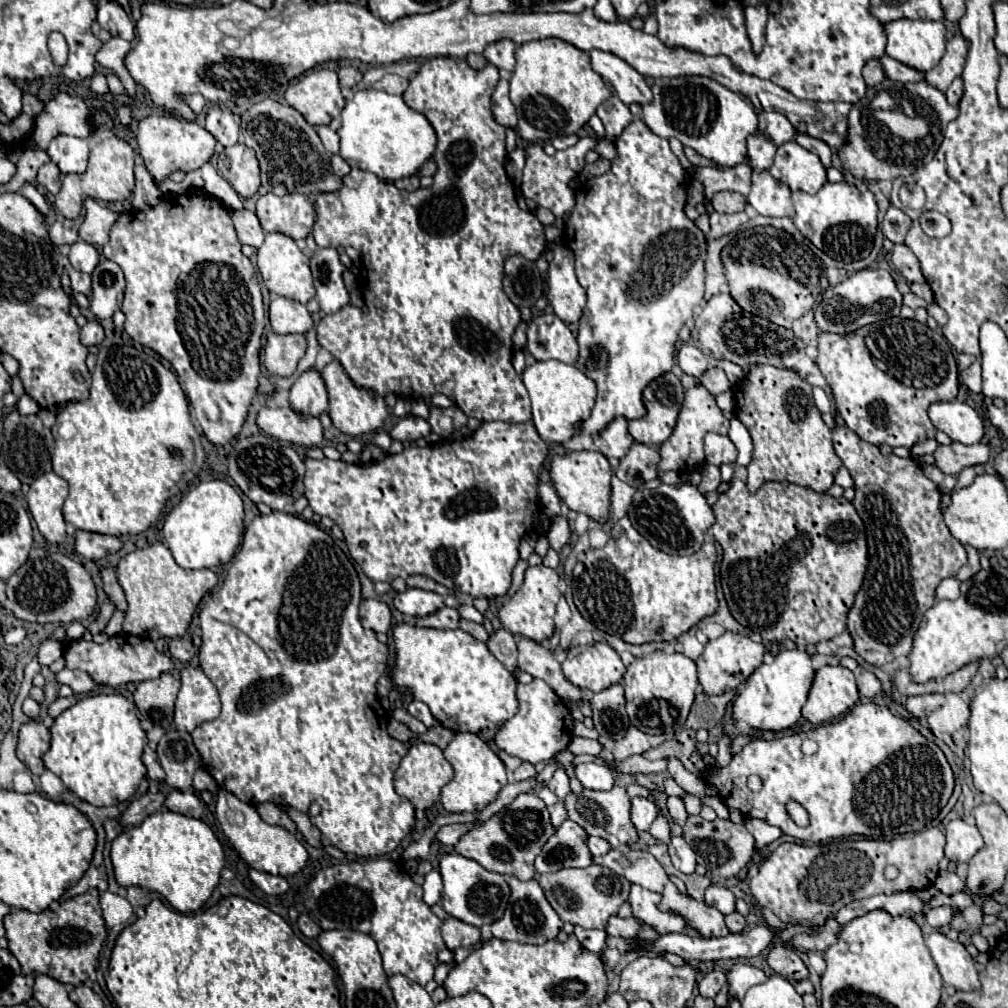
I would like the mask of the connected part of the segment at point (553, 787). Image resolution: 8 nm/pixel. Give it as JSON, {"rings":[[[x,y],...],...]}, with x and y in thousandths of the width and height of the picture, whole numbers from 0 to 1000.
{"rings":[[[553,762],[551,768],[549,768],[549,772],[547,772],[541,780],[543,780],[555,794],[559,794],[559,792],[566,786],[566,782],[564,782],[564,772],[563,772],[563,768],[561,768],[559,762]]]}

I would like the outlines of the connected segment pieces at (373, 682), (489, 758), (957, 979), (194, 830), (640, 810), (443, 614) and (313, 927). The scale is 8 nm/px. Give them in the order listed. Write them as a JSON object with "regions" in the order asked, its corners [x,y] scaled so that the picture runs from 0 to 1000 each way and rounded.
{"regions":[[[[269,508],[267,512],[255,512],[241,530],[239,546],[233,550],[225,571],[221,575],[221,581],[209,585],[199,595],[199,625],[201,625],[201,639],[197,645],[197,659],[207,671],[207,675],[215,681],[219,690],[219,708],[213,714],[207,714],[199,720],[195,720],[189,730],[199,750],[199,760],[213,772],[213,776],[229,786],[233,792],[245,798],[285,798],[301,808],[305,808],[309,796],[318,798],[318,808],[309,810],[309,815],[318,823],[320,837],[332,839],[340,845],[350,845],[360,851],[380,849],[390,845],[396,835],[408,825],[412,819],[412,808],[410,798],[396,790],[390,784],[390,768],[402,750],[404,742],[400,736],[388,732],[384,728],[384,708],[378,702],[374,694],[374,675],[384,663],[384,641],[378,639],[372,633],[370,625],[362,625],[356,615],[356,597],[358,597],[358,579],[354,573],[354,567],[346,554],[340,550],[340,546],[330,538],[326,530],[316,526],[313,520],[305,520],[297,512],[281,510],[281,508]]],[[[451,728],[449,736],[441,742],[441,752],[447,756],[451,764],[449,774],[438,782],[438,798],[443,806],[475,806],[483,798],[491,796],[497,782],[503,778],[503,764],[499,756],[473,728]]],[[[926,925],[920,929],[920,940],[924,944],[924,950],[928,952],[936,972],[947,982],[969,982],[971,970],[969,970],[969,960],[967,952],[963,946],[957,942],[957,938],[949,933],[939,931],[936,925]]],[[[154,806],[146,810],[136,821],[124,821],[110,837],[110,855],[114,861],[114,873],[120,879],[140,879],[160,887],[178,905],[191,905],[199,901],[217,875],[217,865],[223,859],[221,841],[211,823],[195,812],[188,812],[176,806]]],[[[628,792],[626,794],[626,815],[632,821],[632,825],[644,823],[650,810],[652,810],[652,802],[648,796],[644,796],[642,792]]],[[[441,601],[441,603],[434,605],[432,609],[414,613],[414,619],[424,621],[424,623],[436,623],[436,625],[451,625],[451,623],[455,623],[455,615],[457,615],[455,607]]],[[[299,907],[299,909],[297,909],[295,919],[297,919],[299,927],[305,929],[305,931],[314,931],[316,925],[318,925],[318,921],[316,921],[316,919],[314,919],[314,917],[305,909],[305,907]]]]}

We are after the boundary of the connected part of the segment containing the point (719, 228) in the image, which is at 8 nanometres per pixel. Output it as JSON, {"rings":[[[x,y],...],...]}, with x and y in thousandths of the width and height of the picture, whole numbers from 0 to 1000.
{"rings":[[[705,210],[703,212],[703,218],[705,218],[705,230],[709,236],[715,236],[723,230],[727,230],[729,226],[733,226],[735,222],[739,222],[743,216],[739,210],[733,210],[733,212],[713,212],[713,210]]]}

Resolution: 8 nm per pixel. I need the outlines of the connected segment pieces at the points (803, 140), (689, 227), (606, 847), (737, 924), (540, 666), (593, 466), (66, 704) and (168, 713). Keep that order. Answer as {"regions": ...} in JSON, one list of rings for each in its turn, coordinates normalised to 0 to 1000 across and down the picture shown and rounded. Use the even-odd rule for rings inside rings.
{"regions":[[[[791,133],[791,135],[789,135],[789,141],[791,141],[793,145],[797,145],[799,149],[811,153],[811,155],[814,157],[814,161],[816,161],[818,167],[824,165],[824,147],[822,147],[818,141],[814,141],[814,139],[811,139],[811,137],[805,137],[805,135],[801,135],[801,133]]],[[[630,117],[616,131],[610,147],[612,155],[606,161],[604,171],[578,183],[572,192],[568,214],[559,230],[559,240],[570,254],[572,278],[582,292],[582,304],[574,317],[574,357],[570,363],[576,363],[594,383],[586,413],[576,423],[576,431],[584,433],[596,429],[596,425],[600,425],[600,421],[610,413],[630,417],[640,411],[636,389],[644,377],[666,367],[672,329],[682,315],[689,313],[689,306],[697,300],[699,286],[697,264],[701,256],[701,240],[689,220],[680,214],[682,173],[676,167],[674,157],[666,151],[664,141],[648,133],[638,119]],[[590,347],[602,349],[600,363],[586,359]]],[[[584,829],[584,843],[588,849],[598,849],[602,845],[606,845],[606,837],[598,831],[590,831],[590,829]]],[[[727,905],[727,907],[719,909],[719,917],[725,925],[735,925],[739,921],[739,911],[733,905]]],[[[515,633],[513,641],[515,641],[515,665],[525,667],[529,673],[537,673],[539,677],[543,677],[557,694],[578,692],[578,687],[572,681],[564,679],[564,675],[561,675],[557,659],[551,655],[545,643],[525,633]]],[[[564,448],[564,450],[549,450],[545,454],[545,472],[549,484],[553,486],[555,494],[564,502],[568,508],[578,508],[590,518],[602,518],[604,514],[604,488],[606,488],[606,462],[596,448]]],[[[68,690],[68,692],[57,692],[53,698],[49,698],[49,710],[51,710],[51,712],[57,712],[63,704],[70,702],[74,696],[76,696],[74,690]]],[[[164,667],[156,675],[136,679],[136,685],[132,687],[134,698],[142,710],[166,724],[172,720],[172,696],[178,683],[180,677],[172,669]]]]}

